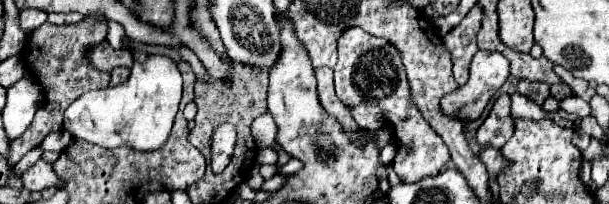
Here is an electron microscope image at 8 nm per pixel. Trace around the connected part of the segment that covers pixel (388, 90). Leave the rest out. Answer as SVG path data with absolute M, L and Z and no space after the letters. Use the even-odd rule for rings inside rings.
M348 27L338 37L338 63L334 67L336 95L346 107L376 105L384 111L386 125L398 143L396 157L392 161L398 177L414 183L424 175L436 175L450 159L446 143L432 131L432 127L422 117L420 109L412 101L410 83L400 59L400 51L384 41L382 37L372 37L360 27Z

